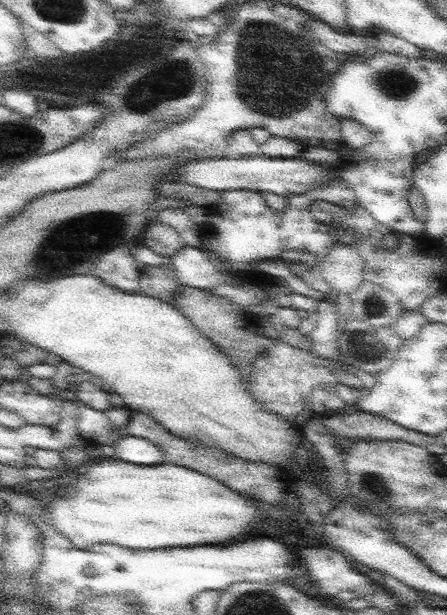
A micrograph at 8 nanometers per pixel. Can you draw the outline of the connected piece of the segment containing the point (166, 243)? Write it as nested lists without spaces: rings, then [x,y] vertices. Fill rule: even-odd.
[[[158,221],[147,226],[144,242],[154,253],[170,258],[174,257],[186,246],[176,229]]]

